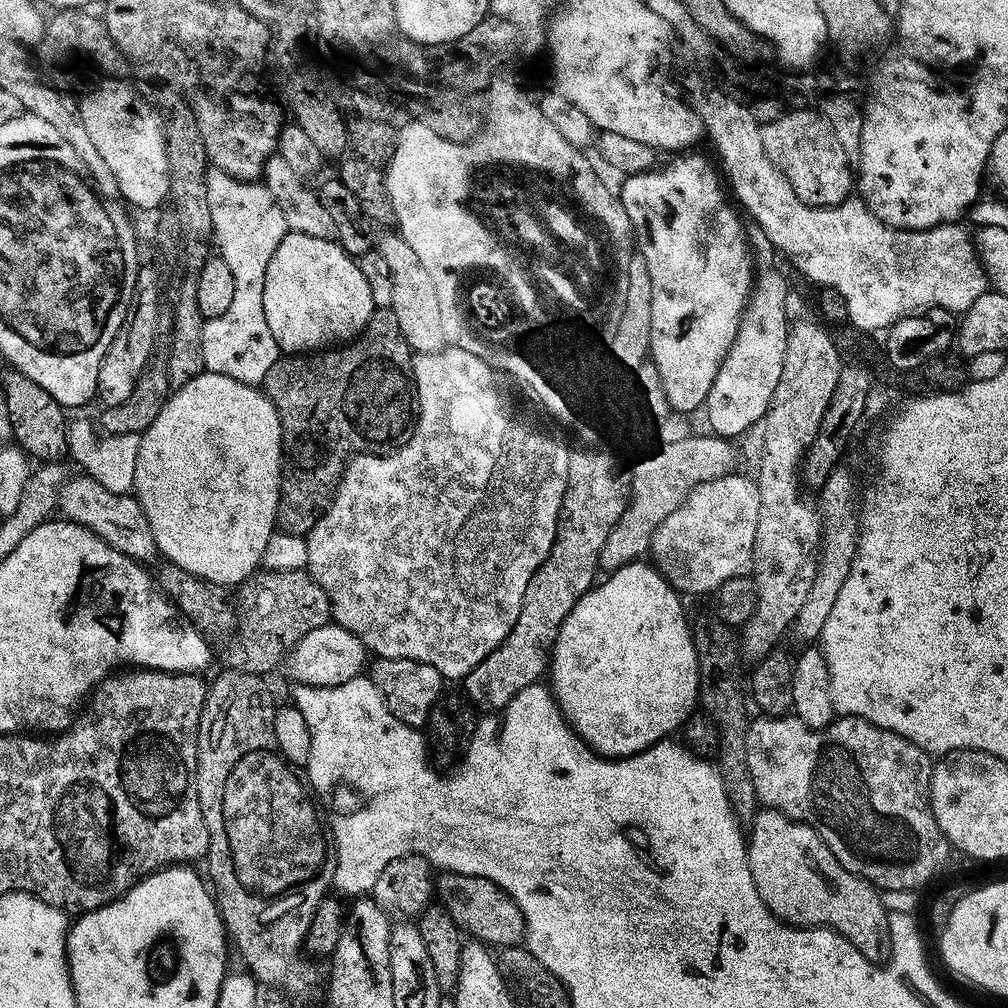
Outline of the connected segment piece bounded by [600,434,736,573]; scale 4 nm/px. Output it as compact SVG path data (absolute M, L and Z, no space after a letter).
M691 434L680 442L660 444L657 452L644 456L636 465L631 465L632 497L628 499L622 518L610 530L610 538L606 538L606 546L602 546L600 566L605 573L639 561L640 556L649 551L652 535L682 502L694 490L694 486L702 486L702 482L714 482L723 476L733 475L736 464L736 452L732 449L733 441L723 436L707 434L697 436Z

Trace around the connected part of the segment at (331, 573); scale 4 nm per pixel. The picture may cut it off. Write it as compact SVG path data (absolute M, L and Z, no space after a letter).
M445 346L437 352L413 355L412 382L414 404L418 409L412 437L401 448L387 454L356 454L347 461L344 475L332 496L332 505L308 531L307 571L326 590L332 607L332 620L357 636L373 657L426 662L434 666L434 670L438 670L445 681L460 682L470 674L470 670L474 670L474 666L478 666L478 662L482 662L482 658L489 656L498 647L506 634L510 634L514 618L518 618L518 610L522 610L522 594L526 594L526 585L534 570L542 566L546 554L550 554L558 510L562 506L568 485L570 448L569 445L564 445L559 430L555 428L557 425L527 395L524 397L516 389L519 388L517 381L467 350Z

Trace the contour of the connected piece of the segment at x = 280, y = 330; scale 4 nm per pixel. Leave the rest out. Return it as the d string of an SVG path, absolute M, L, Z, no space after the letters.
M289 231L282 238L278 250L274 250L274 258L270 258L270 266L266 266L262 304L270 332L284 354L304 354L309 350L324 350L347 342L363 332L374 311L370 286L366 286L366 278L362 278L359 263L336 240L323 240L294 231Z

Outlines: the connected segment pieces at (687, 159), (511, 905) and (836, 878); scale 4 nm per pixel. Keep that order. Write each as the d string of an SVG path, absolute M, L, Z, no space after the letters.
M680 154L672 166L657 167L649 172L629 175L624 180L624 189L619 189L618 196L623 201L625 210L629 214L632 230L635 233L635 243L642 249L646 258L646 266L650 270L650 287L654 290L654 307L650 310L650 363L658 366L658 374L662 374L662 386L666 390L668 407L676 414L690 414L695 408L705 407L710 386L734 342L734 338L740 329L740 319L744 313L744 307L748 305L748 295L752 292L752 281L754 279L754 257L750 251L746 227L740 221L738 213L732 209L724 188L720 185L720 176L716 168L704 156L688 156L692 154Z
M444 870L435 877L434 896L454 918L454 922L460 928L461 933L468 932L473 941L497 949L517 947L524 939L524 915L520 907L506 894L504 888L499 888L490 878L485 876L471 876L462 874L459 870Z
M764 808L752 817L750 827L752 829L746 832L748 869L756 893L773 916L792 925L793 928L831 928L833 932L852 943L867 960L879 961L882 956L882 945L888 938L888 912L881 893L861 876L846 870L846 866L842 866L842 862L834 858L826 842L822 842L822 838L810 826L798 824L772 808Z

